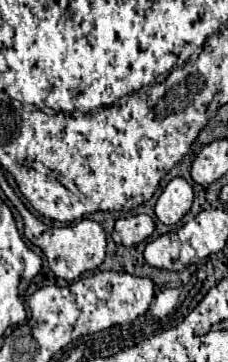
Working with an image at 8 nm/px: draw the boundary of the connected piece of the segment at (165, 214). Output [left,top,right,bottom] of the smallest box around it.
[155,177,193,225]

